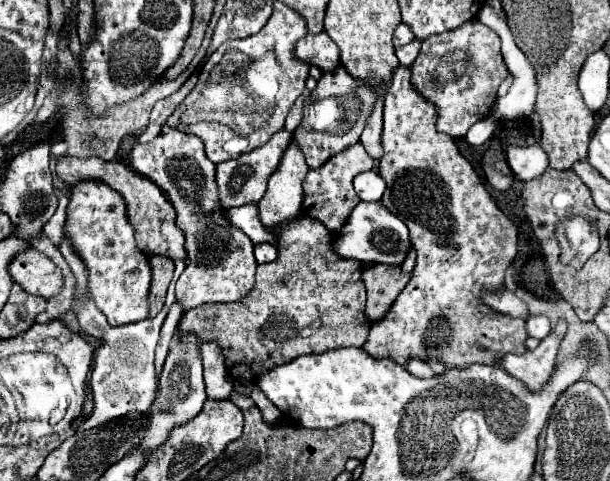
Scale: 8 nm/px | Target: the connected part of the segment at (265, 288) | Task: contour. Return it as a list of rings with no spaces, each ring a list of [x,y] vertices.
[[[301,216],[299,222],[291,222],[291,226],[287,226],[287,230],[283,230],[283,234],[279,234],[277,242],[279,242],[279,258],[271,264],[259,264],[257,266],[257,272],[255,272],[255,286],[251,288],[251,292],[237,300],[237,302],[225,302],[225,304],[203,304],[203,306],[197,306],[197,308],[191,308],[183,314],[181,318],[181,324],[179,324],[179,336],[189,336],[189,334],[195,334],[197,336],[197,342],[199,344],[205,344],[205,342],[217,342],[221,346],[221,352],[223,352],[223,358],[225,358],[225,368],[227,368],[227,374],[233,378],[233,380],[249,380],[251,384],[257,382],[257,378],[263,374],[263,372],[269,372],[271,368],[275,366],[281,366],[281,364],[287,364],[291,360],[295,360],[297,356],[303,356],[303,354],[317,354],[317,352],[323,352],[323,350],[331,350],[331,348],[339,348],[339,346],[363,346],[367,336],[369,336],[369,324],[367,324],[367,316],[365,316],[365,286],[363,286],[363,280],[361,280],[361,262],[355,262],[355,260],[343,260],[339,258],[337,254],[331,254],[331,238],[335,238],[333,232],[329,232],[321,222],[315,222],[313,218],[307,218],[307,216]]]

